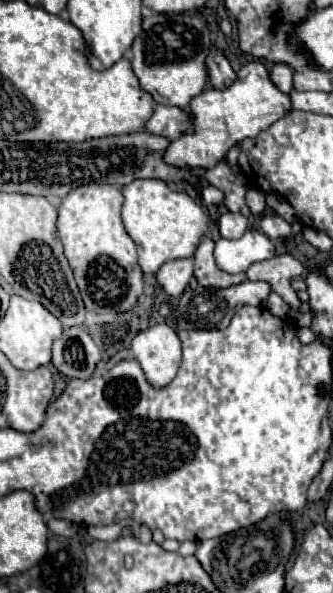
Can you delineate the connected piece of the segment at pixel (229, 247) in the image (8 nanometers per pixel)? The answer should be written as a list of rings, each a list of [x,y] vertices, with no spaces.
[[[248,230],[238,240],[226,240],[220,238],[216,242],[216,264],[220,270],[228,274],[246,272],[246,268],[254,262],[262,262],[274,256],[274,244],[266,234],[258,230]]]

